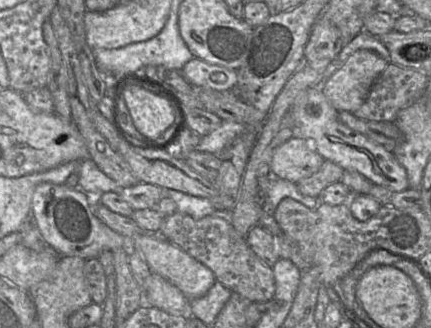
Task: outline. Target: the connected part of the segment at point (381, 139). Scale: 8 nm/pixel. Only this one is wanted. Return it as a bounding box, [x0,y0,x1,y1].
[339,111,402,153]

